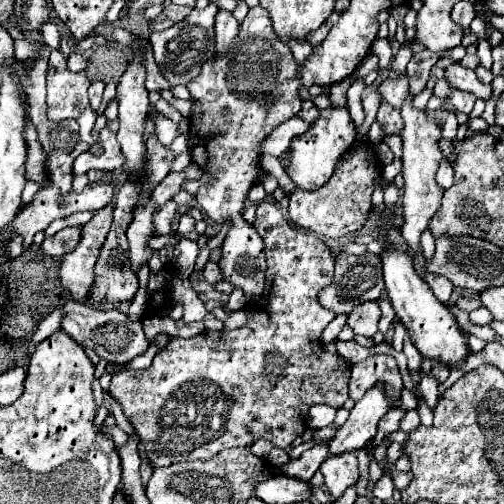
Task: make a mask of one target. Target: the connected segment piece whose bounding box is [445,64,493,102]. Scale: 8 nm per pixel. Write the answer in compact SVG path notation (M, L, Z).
M451 64L449 68L445 68L445 76L447 76L449 84L453 84L455 88L465 90L465 92L471 92L471 94L475 94L477 98L481 98L481 100L485 100L485 102L487 102L487 100L491 98L491 94L493 94L491 86L481 84L479 78L475 76L475 72L463 68L461 64Z

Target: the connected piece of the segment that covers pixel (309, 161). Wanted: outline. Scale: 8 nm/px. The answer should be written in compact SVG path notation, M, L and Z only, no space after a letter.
M346 107L324 109L324 114L320 114L316 120L316 126L312 132L307 132L303 136L297 136L291 141L291 164L285 168L289 178L303 190L317 190L321 188L329 178L331 172L335 170L335 164L343 150L347 150L355 142L355 126Z

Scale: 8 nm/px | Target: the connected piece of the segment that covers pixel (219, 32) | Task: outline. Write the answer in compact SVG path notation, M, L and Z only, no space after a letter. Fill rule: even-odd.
M219 10L217 20L215 20L215 42L217 42L217 54L225 54L229 44L235 40L239 32L239 22L231 12Z

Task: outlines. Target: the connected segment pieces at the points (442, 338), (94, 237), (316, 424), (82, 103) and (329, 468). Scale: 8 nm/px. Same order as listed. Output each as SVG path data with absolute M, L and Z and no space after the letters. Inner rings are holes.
M381 226L381 228L391 244L381 254L383 274L385 274L385 290L387 290L387 296L393 304L393 308L395 308L399 322L407 328L413 346L421 352L423 358L437 360L439 364L443 364L445 368L451 368L451 370L461 368L471 354L467 336L459 330L455 316L449 312L449 308L445 304L441 304L433 296L433 292L427 288L427 284L417 276L417 272L413 268L413 258L407 254L407 244L401 238L401 234L393 228L391 230L385 230L385 226ZM461 346L465 346L465 348L461 348Z
M110 202L105 208L97 210L93 213L93 218L81 226L81 240L77 244L75 250L63 254L59 258L61 262L61 268L59 268L59 280L61 280L61 286L63 290L69 292L69 296L81 304L89 304L89 294L91 294L91 288L93 288L93 280L95 280L95 274L93 274L93 268L99 260L99 252L101 252L101 246L107 238L107 232L109 232L109 226L111 226L111 220L113 220L113 209L115 208L115 202Z
M317 404L309 410L309 416L307 416L307 426L310 429L322 429L331 425L335 420L335 414L337 414L337 408L333 406L327 406L327 404Z
M59 50L51 52L49 70L47 70L47 118L55 120L55 122L61 122L61 120L67 120L67 118L75 118L82 128L84 125L85 135L81 135L81 139L89 145L93 145L95 141L92 138L91 131L98 114L95 110L93 112L89 98L87 98L89 84L91 82L89 82L85 72L71 72L67 68L67 58Z
M345 452L343 456L329 456L321 464L321 472L325 476L325 488L333 500L339 500L343 492L355 486L359 478L359 470L355 464L355 452Z

